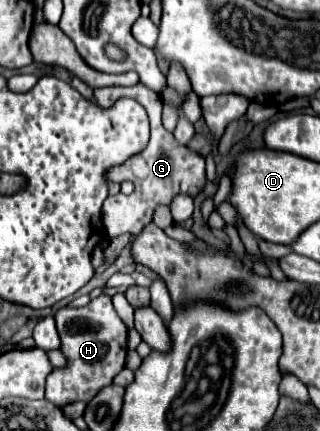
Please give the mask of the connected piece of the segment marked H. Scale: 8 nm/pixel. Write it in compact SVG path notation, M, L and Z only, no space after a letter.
M108 294L94 298L92 306L62 308L54 318L62 340L62 352L68 358L68 366L62 370L52 370L52 374L48 374L46 400L56 404L58 408L78 400L90 402L102 388L110 386L114 376L124 368L128 328L116 314Z

